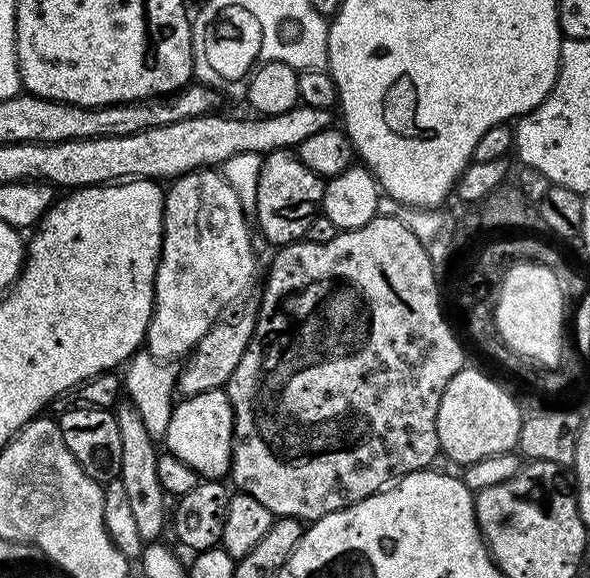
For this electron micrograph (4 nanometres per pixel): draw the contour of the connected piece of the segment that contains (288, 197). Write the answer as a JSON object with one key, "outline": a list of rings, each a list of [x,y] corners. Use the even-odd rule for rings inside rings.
{"outline":[[[272,150],[262,157],[255,226],[261,229],[262,236],[273,248],[290,246],[306,237],[312,221],[322,213],[325,184],[326,179],[311,172],[311,168],[298,160],[293,150]]]}

